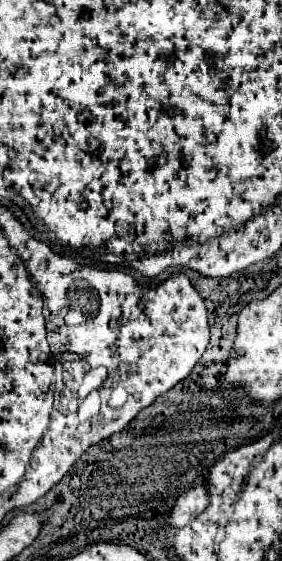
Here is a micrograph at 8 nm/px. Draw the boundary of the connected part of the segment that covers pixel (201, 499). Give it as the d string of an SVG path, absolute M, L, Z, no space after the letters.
M192 487L188 491L184 491L178 499L174 509L170 511L170 523L172 527L180 529L184 525L188 525L192 519L196 519L196 515L200 515L206 507L210 505L210 493L206 487Z

